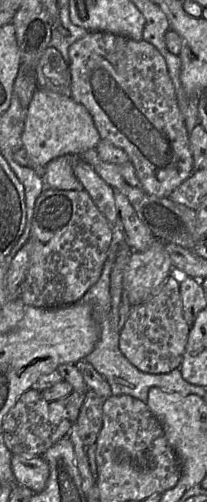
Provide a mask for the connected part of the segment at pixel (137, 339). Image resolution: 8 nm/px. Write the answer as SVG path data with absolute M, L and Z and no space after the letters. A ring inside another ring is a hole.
M173 275L168 276L145 302L132 308L121 331L121 352L142 372L169 373L182 363L191 326L183 315L180 284Z

